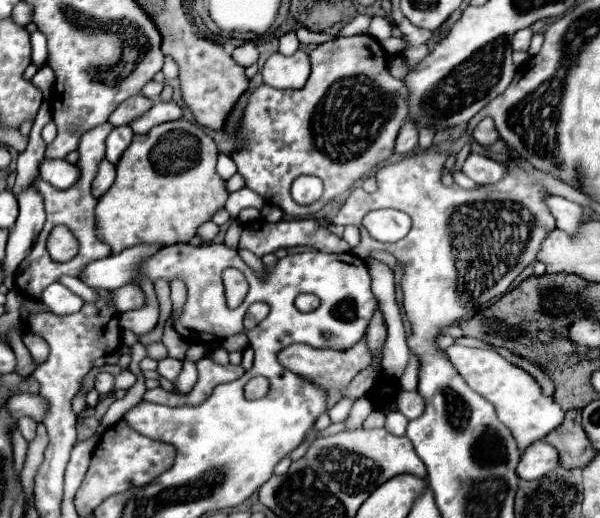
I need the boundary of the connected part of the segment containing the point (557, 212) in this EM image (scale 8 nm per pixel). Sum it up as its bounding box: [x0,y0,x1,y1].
[544,195,582,235]

